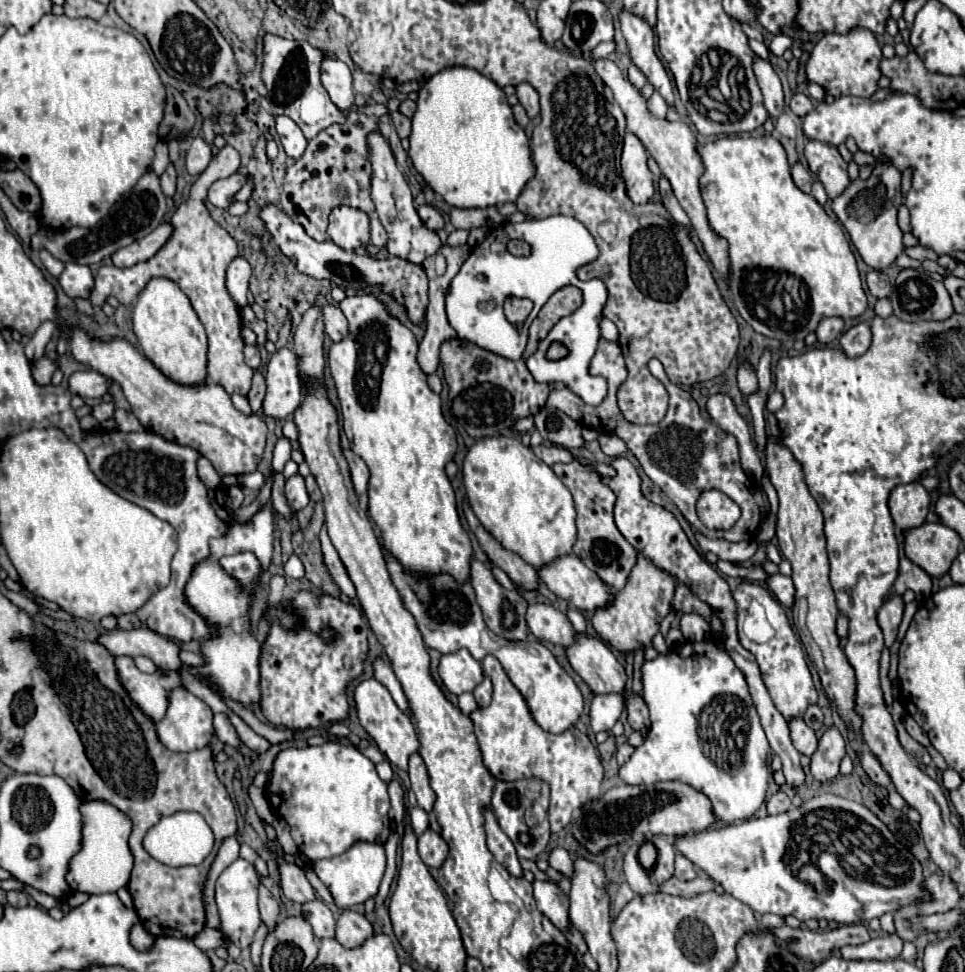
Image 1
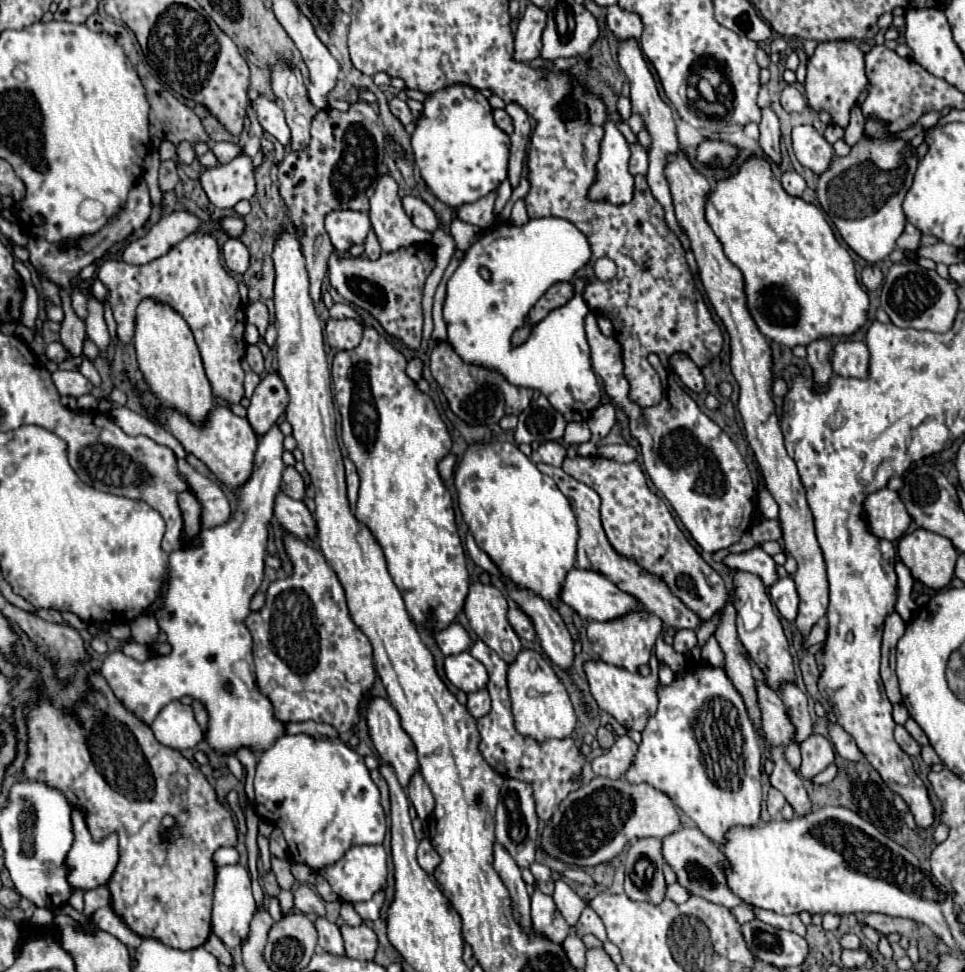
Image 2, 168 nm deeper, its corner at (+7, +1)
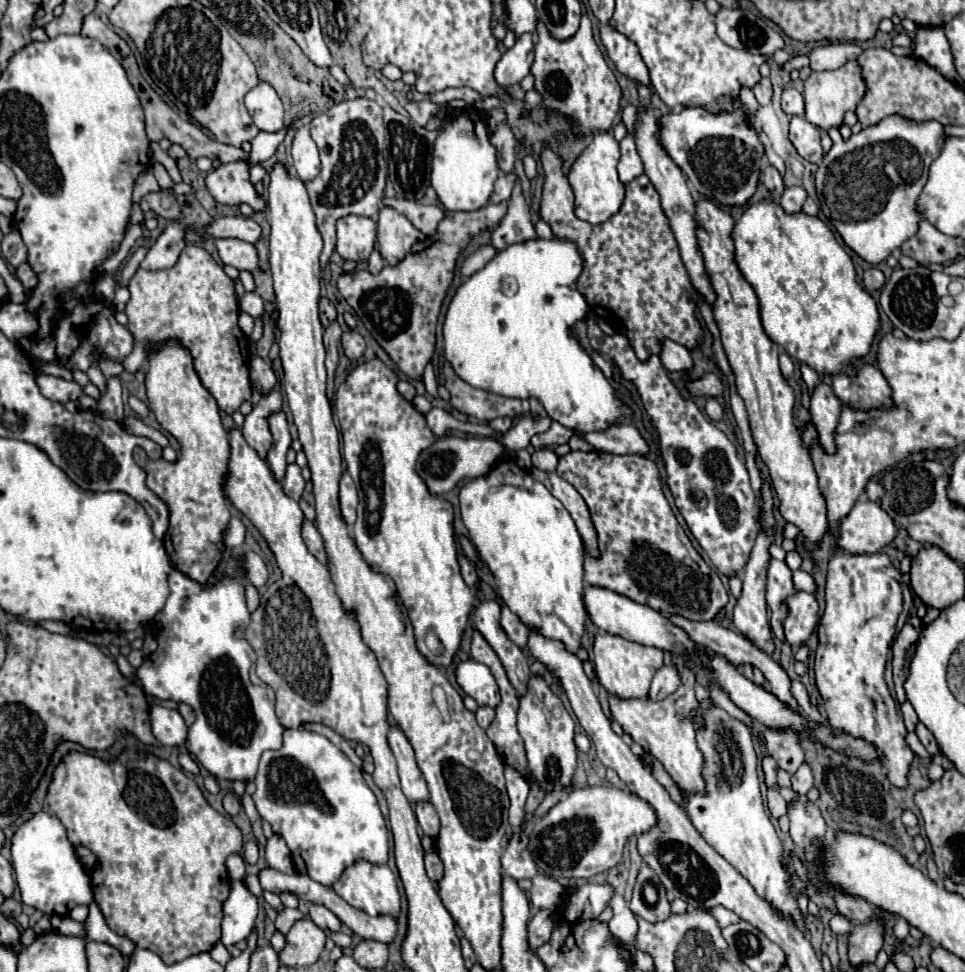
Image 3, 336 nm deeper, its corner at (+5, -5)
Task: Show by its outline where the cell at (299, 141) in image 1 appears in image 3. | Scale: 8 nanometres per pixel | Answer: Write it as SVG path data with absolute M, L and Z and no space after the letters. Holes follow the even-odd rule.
M258 83L246 97L246 109L260 131L276 133L284 127L284 109L276 91L268 83Z

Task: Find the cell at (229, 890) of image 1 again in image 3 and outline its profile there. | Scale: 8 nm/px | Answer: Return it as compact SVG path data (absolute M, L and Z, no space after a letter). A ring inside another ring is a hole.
M242 881L230 883L230 895L222 905L222 943L232 947L244 941L254 929L258 915L258 901Z

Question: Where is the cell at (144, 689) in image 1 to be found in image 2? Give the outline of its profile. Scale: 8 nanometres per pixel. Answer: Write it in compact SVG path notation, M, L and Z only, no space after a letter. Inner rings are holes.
M274 425L258 443L252 477L240 487L240 505L228 525L202 529L200 543L170 553L168 589L154 615L172 651L168 655L154 655L162 659L146 659L142 663L122 651L114 651L102 663L102 675L114 695L146 725L170 701L184 695L200 701L208 711L204 741L216 755L232 755L242 747L258 755L284 735L284 723L274 717L272 703L266 697L254 697L232 669L238 659L252 659L252 637L244 619L250 615L250 599L264 577L266 527L274 513L274 499L280 493L282 453L284 435Z

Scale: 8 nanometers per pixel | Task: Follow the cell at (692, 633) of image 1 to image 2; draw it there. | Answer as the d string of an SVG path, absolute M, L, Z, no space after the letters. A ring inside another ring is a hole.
M680 629L680 631L674 635L672 647L674 647L676 653L686 655L694 645L696 645L696 633L694 633L694 631L690 631L690 629Z

